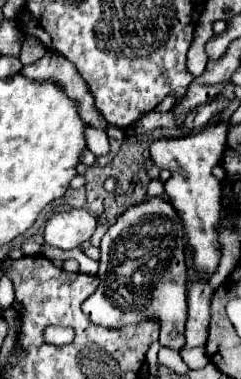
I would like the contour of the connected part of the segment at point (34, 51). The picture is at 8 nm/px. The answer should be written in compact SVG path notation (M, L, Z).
M25 41L23 43L23 65L33 65L41 57L45 57L47 49L39 41Z

